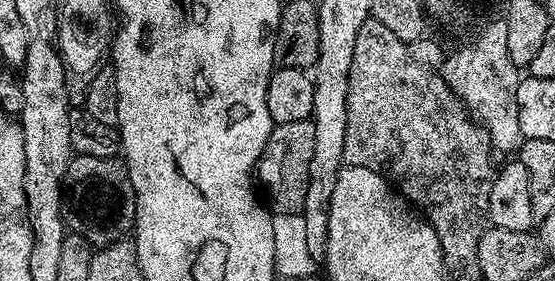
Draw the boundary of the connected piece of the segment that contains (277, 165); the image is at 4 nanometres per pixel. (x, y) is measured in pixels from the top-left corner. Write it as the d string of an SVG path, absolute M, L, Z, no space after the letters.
M313 118L280 123L271 129L256 168L257 182L270 198L268 207L271 212L297 216L304 209L304 197L308 194L308 169L312 166L315 153L316 125Z

